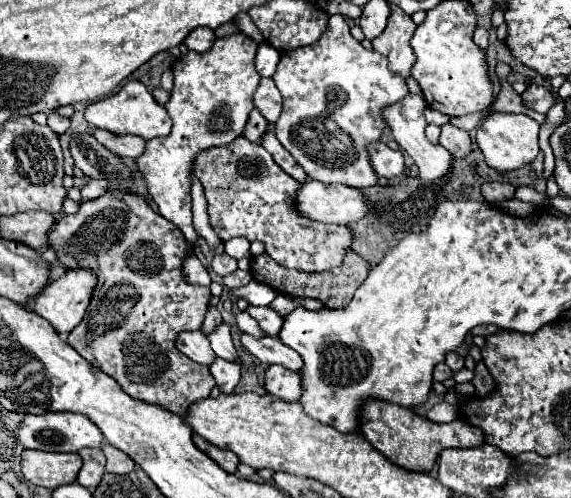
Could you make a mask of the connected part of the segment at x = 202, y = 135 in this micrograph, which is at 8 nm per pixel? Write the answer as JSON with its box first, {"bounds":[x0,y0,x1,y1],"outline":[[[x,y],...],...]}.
{"bounds":[137,32,261,244],"outline":[[[241,32],[227,38],[217,38],[213,48],[203,54],[189,50],[185,56],[175,60],[171,66],[175,86],[169,102],[165,104],[173,120],[173,130],[167,138],[149,140],[145,152],[137,158],[137,166],[147,178],[149,194],[157,202],[161,216],[173,222],[191,244],[197,234],[191,222],[189,172],[201,150],[229,144],[241,136],[247,116],[253,110],[253,92],[261,80],[253,64],[255,52],[257,42]]]}

